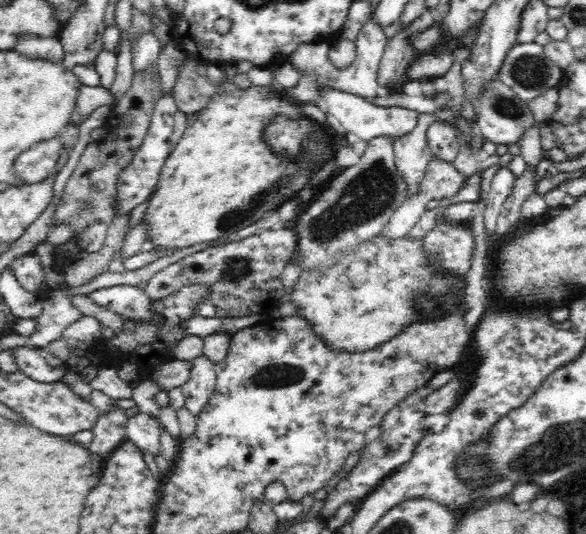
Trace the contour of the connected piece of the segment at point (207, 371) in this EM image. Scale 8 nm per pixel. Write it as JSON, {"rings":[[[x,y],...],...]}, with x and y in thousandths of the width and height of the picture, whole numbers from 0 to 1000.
{"rings":[[[345,663],[329,674],[324,704],[311,719],[311,736],[317,743],[314,764],[329,779],[338,779],[358,751],[367,730],[370,704],[367,682]]]}

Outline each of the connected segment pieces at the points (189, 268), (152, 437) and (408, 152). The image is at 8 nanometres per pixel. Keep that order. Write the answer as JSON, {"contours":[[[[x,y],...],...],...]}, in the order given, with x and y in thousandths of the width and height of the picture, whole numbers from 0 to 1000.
{"contours":[[[[491,419],[444,431],[406,451],[357,461],[263,513],[249,528],[246,543],[258,562],[273,562],[304,547],[314,532],[341,528],[357,536],[357,549],[334,575],[338,594],[396,596],[457,588],[490,562],[480,517],[485,500],[507,472],[509,448],[502,427]]],[[[237,772],[220,783],[215,794],[215,813],[222,828],[239,841],[256,845],[261,854],[273,854],[271,820],[278,809],[275,790],[263,779]]],[[[754,202],[741,212],[717,212],[712,234],[696,251],[671,262],[674,309],[693,343],[695,371],[713,356],[713,345],[739,296],[727,249],[735,232],[754,225],[753,212]]]]}

